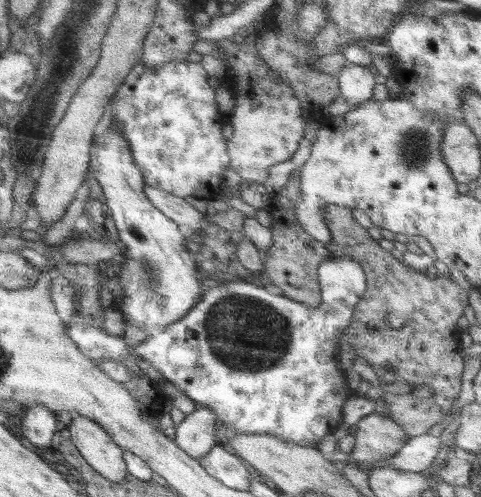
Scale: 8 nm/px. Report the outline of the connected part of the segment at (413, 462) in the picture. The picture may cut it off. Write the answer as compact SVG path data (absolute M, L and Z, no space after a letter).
M424 433L417 437L410 437L410 440L404 444L404 448L396 452L385 465L399 471L427 473L440 448L442 448L440 435Z

